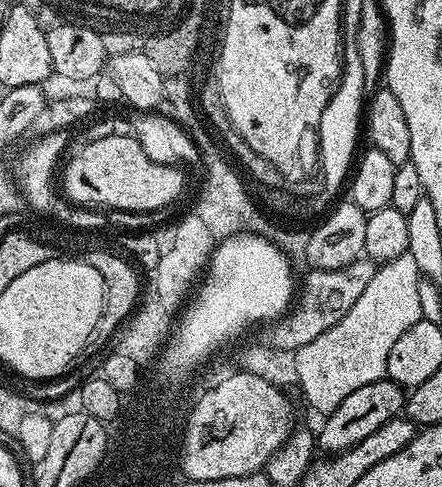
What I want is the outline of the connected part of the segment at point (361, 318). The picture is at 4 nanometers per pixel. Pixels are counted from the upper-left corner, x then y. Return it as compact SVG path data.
M406 252L398 255L398 259L383 262L377 268L374 279L370 279L366 291L362 291L358 303L354 303L354 307L350 307L350 311L346 311L346 315L325 334L296 351L298 389L304 392L305 399L314 408L321 409L321 414L331 413L334 407L338 407L338 403L342 403L342 399L346 399L346 395L358 391L358 387L385 380L390 347L398 343L398 335L402 335L402 331L414 327L414 323L422 319L423 313L420 312L423 311L424 305L420 302L420 281L422 282L422 274L418 263L414 263L414 255Z

